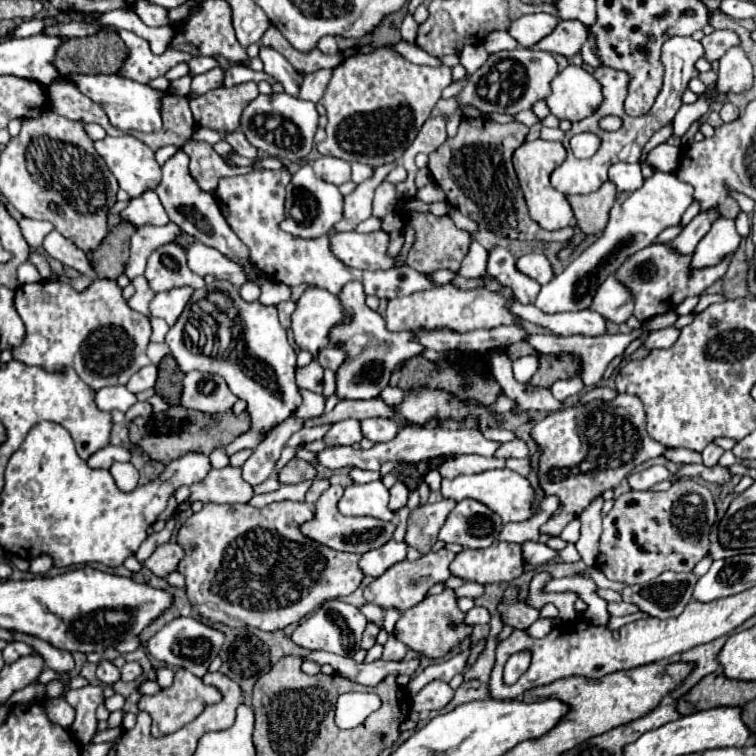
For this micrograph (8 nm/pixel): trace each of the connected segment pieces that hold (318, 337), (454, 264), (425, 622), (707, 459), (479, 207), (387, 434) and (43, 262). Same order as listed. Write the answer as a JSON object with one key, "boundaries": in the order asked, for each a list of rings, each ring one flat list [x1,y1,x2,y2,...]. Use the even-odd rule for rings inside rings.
{"boundaries":[[[308,286,292,314,292,330,298,348,310,352,316,360,318,352,330,346,332,326,338,326,342,320,344,308,340,306,340,298,324,288]],[[402,212,404,220,414,228,414,244,408,252,408,266,418,272,436,272,440,268,458,270,468,252,470,234,458,230,450,216,434,216,432,212]],[[444,590,442,594,430,596,424,602,412,606,412,610,406,610,402,614,402,618,396,622,394,634,396,634,396,638,400,642,404,642,414,652,418,652,418,654,422,654,426,658,440,658,448,650,452,650,454,646,458,646,458,642,472,632,470,626,462,624,462,618,464,618,464,612,460,612,458,606,456,606,454,590],[454,622,458,624,456,628,452,626]],[[708,444,708,446,704,448,704,452,702,452,704,464,706,464,706,466,716,466,722,454,724,454,724,448,720,448,720,446,716,446,716,444]],[[462,118,458,134,448,138,438,150,430,154,430,172,440,188,444,188,448,202,462,214,478,222,480,228,510,240,546,240,566,242,572,238,574,228,566,226,554,232,540,228,530,216,512,168,512,154,526,140,528,128,520,122,496,124,490,118]],[[366,418,360,422,364,438,372,440,374,444,388,442,398,434,398,424,392,418]],[[32,250,32,252,30,252,30,256,28,256,28,262,32,262,32,264,38,268,42,279,48,279,48,276,50,276,50,272,52,272,52,270,50,270,50,266,48,266,48,260,46,260,46,256,44,256,42,252,38,252,38,250]]]}

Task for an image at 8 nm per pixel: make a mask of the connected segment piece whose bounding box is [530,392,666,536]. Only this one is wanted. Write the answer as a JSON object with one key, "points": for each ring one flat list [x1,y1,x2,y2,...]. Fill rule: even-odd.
{"points":[[616,394,610,402,590,402,548,414,530,430,532,440,540,448,538,484,544,496,560,498,560,514,552,516,540,534,560,536,564,526,582,514,582,510,598,498,606,488,618,484,642,462,662,456,666,446,652,440,646,432,646,414,642,402,632,394]]}

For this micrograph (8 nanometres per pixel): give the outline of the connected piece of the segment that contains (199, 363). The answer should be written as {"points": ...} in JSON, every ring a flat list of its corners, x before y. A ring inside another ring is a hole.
{"points":[[216,280,216,290,224,290,232,302,236,302,236,310,240,310,240,320,244,322,244,350,240,350,238,356,216,356,210,348,206,348,204,340,198,340,194,344,186,334,186,322,192,316,192,304,198,300,190,300,182,316,176,320,174,326,170,326,166,334,166,344,170,346,170,354,178,362,178,368,182,372,200,370,208,374,220,374,230,390,248,402,248,414,252,416,252,428,238,436,232,444,228,444,224,450,228,456,244,450,244,448,256,448,264,432,268,432,272,426,284,422,290,416,290,408,298,408,302,404,302,396,298,394,298,386,294,380,296,374,296,354,294,348,288,344,286,330,278,322,278,310,276,306,262,306,260,302,244,302,236,288,226,280]]}

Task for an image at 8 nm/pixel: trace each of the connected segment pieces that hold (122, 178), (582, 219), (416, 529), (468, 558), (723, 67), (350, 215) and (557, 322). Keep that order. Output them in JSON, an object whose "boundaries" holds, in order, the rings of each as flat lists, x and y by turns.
{"boundaries":[[[124,134,124,136,118,136,118,138,106,136,98,142,94,142,94,146,96,146,96,152,108,164,114,178,118,180,120,188,126,190,130,194,130,198,138,198,146,190,154,190,160,184,160,164,156,162,154,152,148,146,144,146,144,142,140,142,138,138,134,138,130,134]],[[604,182,596,192,590,192,590,194,568,196,578,228,584,234,600,236,604,226,608,224,608,212,616,196,618,192,616,192,616,186,612,186,612,182]],[[442,498,440,502,424,504,416,510,412,510,410,518,408,518,406,544,416,548,422,556,428,554,432,550,432,546,436,544,436,536,454,506,456,506,454,500]],[[494,542,484,550,462,550,450,564,450,572,478,584,512,582,524,572,520,544]],[[740,46,730,48,718,62,718,92,744,92,752,88,752,64]],[[386,164,386,166,378,166,374,176,368,178,366,182,358,184,358,188,344,196,344,216,342,220,334,226,336,232,344,232,344,230,356,230,356,226,372,216,372,196,374,196,374,188,386,178,386,174,394,168,394,164]],[[512,302,510,310,516,316,520,316,522,320,550,328,554,334,560,334,560,336,570,336,570,334,604,336,606,334,606,318,602,314,592,312,592,310,564,312,564,314,544,314,536,306,532,306,532,304,524,306,520,302]]]}

